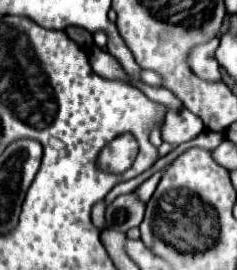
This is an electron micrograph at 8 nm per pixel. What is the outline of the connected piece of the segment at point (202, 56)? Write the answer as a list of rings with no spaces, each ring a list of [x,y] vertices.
[[[211,39],[207,43],[201,43],[199,47],[191,49],[191,55],[187,57],[187,65],[195,75],[199,75],[205,81],[221,81],[219,63],[215,59],[215,49],[219,45],[219,39]]]

